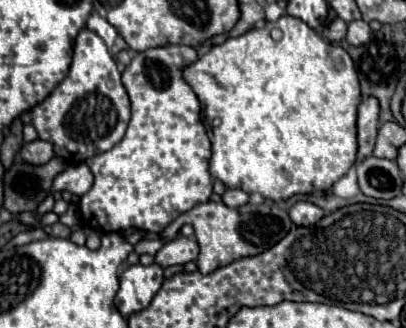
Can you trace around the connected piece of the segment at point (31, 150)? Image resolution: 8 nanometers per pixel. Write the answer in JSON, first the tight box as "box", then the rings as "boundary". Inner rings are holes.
{"box":[21,141,53,163],"boundary":[[[31,141],[27,145],[23,145],[21,149],[21,157],[27,161],[27,163],[47,163],[51,157],[53,157],[53,145],[47,143],[47,141]]]}

